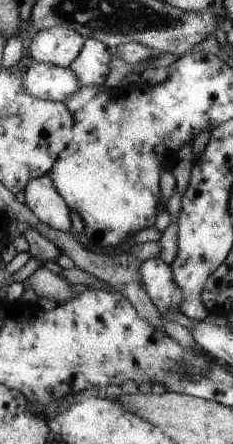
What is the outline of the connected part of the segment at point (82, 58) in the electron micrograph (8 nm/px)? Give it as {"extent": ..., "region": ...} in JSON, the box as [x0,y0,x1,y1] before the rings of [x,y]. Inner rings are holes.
{"extent":[69,38,111,86],"region":[[[86,38],[80,54],[69,66],[83,86],[105,83],[111,61],[109,48],[95,38]]]}

